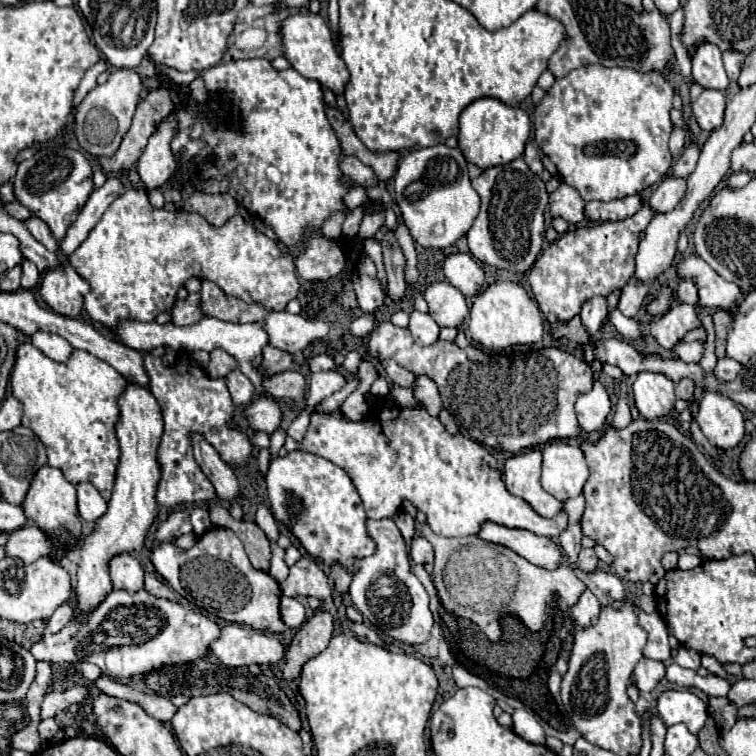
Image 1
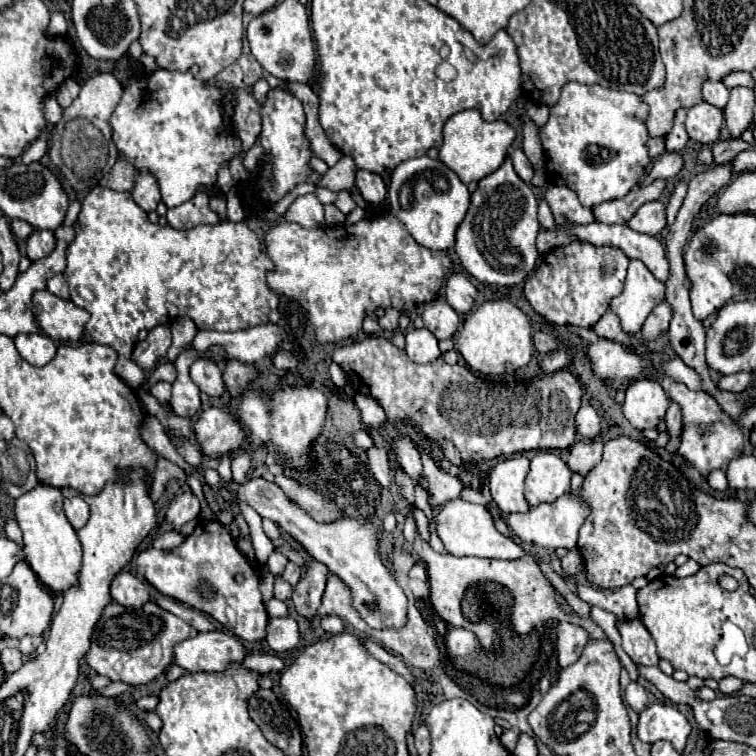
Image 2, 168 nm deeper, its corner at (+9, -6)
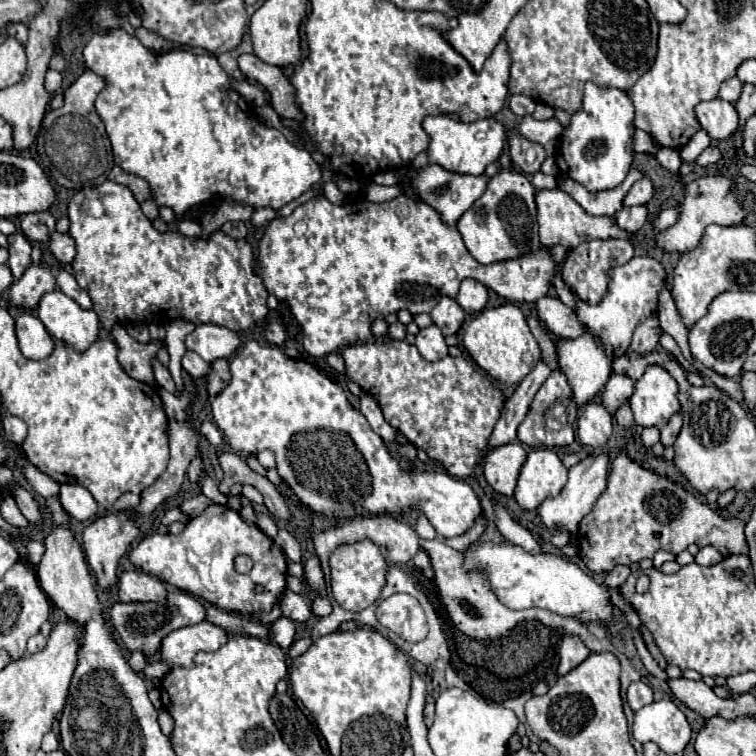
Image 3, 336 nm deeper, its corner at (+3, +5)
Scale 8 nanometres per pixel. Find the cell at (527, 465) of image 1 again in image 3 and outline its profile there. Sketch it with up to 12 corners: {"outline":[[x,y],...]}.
{"outline":[[521,443],[487,449],[483,473],[499,495],[513,497],[527,459]]}

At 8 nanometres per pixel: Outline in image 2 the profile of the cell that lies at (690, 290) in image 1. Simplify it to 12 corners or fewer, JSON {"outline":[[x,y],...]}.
{"outline":[[655,306],[641,328],[643,340],[659,340],[669,326],[671,306]]}

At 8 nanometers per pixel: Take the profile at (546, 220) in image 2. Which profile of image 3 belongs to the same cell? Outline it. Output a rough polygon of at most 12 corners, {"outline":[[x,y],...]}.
{"outline":[[541,171],[533,175],[531,183],[535,189],[555,189],[553,175]]}

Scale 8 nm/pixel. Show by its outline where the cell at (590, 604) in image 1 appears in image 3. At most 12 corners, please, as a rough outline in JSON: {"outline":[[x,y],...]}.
{"outline":[[565,635],[559,675],[579,665],[591,651],[579,635]]}

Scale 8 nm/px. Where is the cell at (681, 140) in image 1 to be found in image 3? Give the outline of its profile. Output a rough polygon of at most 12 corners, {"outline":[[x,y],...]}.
{"outline":[[635,131],[635,151],[657,155],[661,147],[647,131]]}

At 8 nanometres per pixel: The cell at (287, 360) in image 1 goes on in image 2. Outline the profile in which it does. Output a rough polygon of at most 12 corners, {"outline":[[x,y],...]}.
{"outline":[[231,360],[223,366],[223,384],[239,398],[255,380],[251,364]]}

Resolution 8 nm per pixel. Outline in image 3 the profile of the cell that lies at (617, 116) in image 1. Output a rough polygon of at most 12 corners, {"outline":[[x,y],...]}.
{"outline":[[585,83],[563,129],[567,175],[591,193],[633,165],[627,91]]}

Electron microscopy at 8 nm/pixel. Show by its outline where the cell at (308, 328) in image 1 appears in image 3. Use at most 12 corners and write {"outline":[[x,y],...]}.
{"outline":[[203,323],[187,335],[185,345],[205,361],[233,357],[239,333]]}

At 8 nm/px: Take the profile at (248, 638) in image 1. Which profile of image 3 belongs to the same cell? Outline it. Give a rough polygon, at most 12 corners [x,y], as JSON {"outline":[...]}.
{"outline":[[201,621],[169,633],[161,657],[191,667],[199,651],[217,651],[227,631]]}

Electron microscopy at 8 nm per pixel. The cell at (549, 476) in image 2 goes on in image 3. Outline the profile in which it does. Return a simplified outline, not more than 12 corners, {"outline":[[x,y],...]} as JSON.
{"outline":[[549,449],[527,455],[515,489],[533,511],[567,483],[567,467]]}

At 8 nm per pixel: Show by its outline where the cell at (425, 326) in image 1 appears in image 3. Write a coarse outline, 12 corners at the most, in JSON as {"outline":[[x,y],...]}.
{"outline":[[437,325],[421,329],[415,345],[427,361],[447,355]]}

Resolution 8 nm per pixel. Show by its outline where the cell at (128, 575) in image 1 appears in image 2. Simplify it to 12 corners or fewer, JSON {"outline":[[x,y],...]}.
{"outline":[[119,572],[111,598],[121,606],[141,608],[149,602],[145,584]]}

